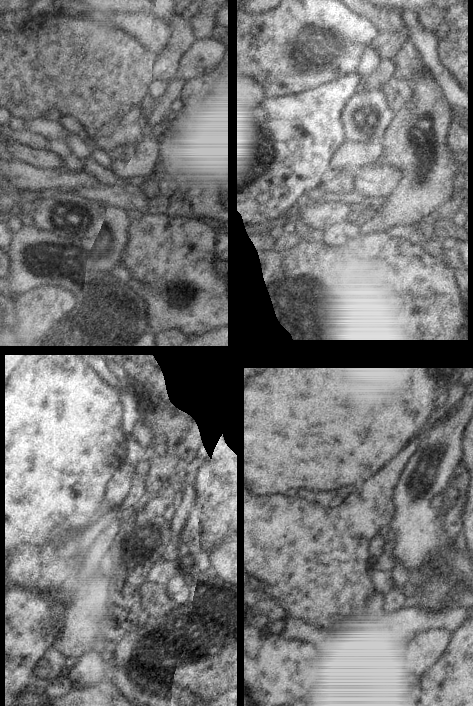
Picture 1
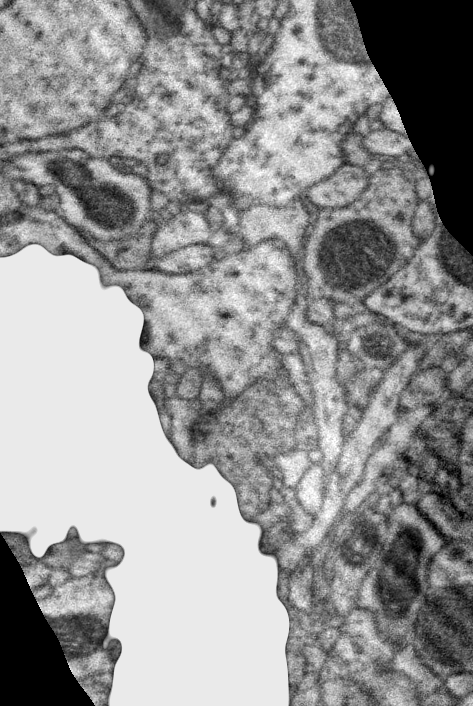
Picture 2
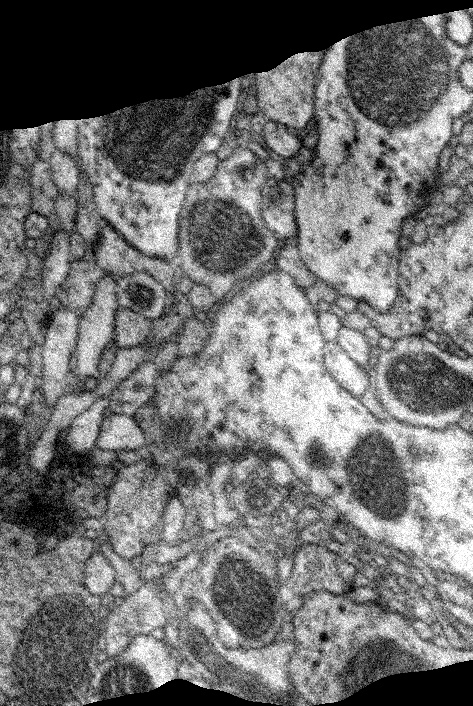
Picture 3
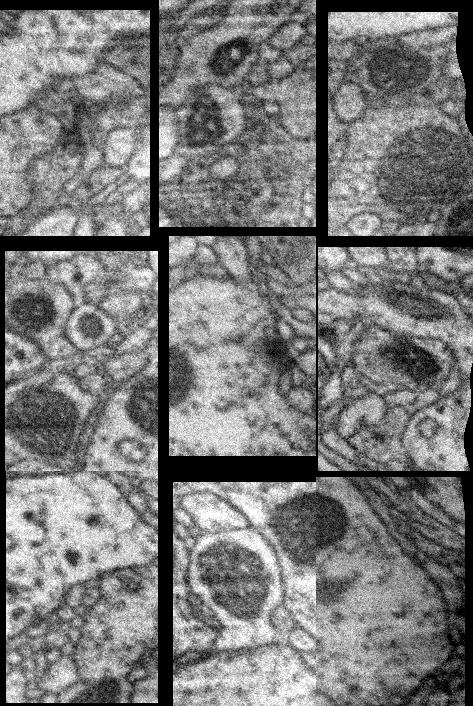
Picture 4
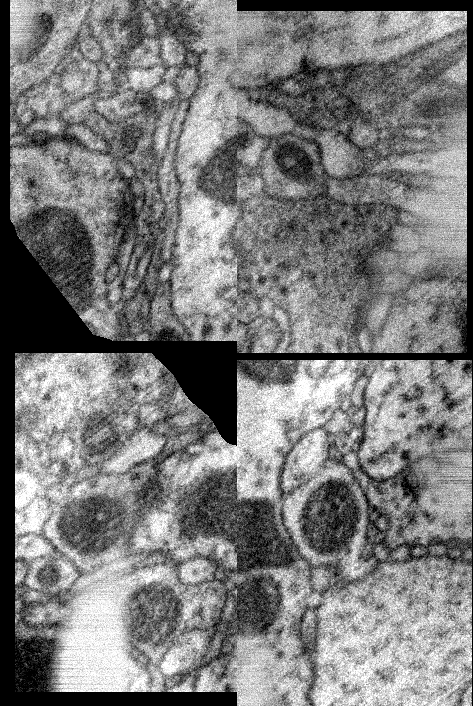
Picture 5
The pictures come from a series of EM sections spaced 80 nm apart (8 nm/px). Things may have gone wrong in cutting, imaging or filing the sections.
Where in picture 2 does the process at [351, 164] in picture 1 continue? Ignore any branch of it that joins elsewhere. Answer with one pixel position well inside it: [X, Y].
[378, 415]

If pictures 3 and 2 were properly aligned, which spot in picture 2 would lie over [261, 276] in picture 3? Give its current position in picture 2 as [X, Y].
[301, 252]

